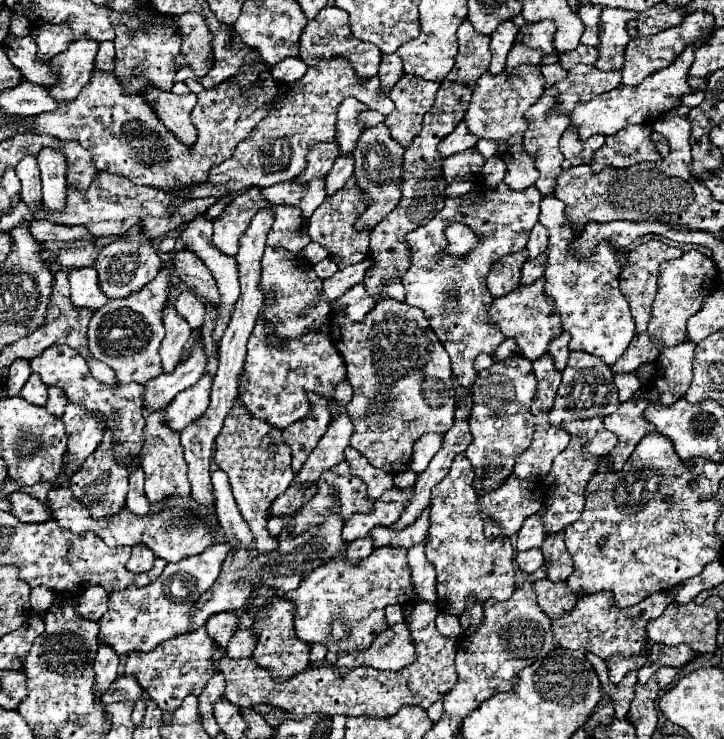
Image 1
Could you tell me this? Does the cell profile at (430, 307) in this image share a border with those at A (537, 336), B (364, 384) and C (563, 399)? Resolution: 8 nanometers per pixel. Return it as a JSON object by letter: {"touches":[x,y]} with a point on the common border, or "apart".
{"A":{"touches":[491,320]},"B":{"touches":[436,336]},"C":"apart"}

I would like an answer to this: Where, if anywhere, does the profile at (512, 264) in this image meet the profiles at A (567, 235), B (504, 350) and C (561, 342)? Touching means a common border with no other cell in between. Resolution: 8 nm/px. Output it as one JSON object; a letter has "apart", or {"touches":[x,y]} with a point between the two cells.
{"A":"apart","B":"apart","C":"apart"}

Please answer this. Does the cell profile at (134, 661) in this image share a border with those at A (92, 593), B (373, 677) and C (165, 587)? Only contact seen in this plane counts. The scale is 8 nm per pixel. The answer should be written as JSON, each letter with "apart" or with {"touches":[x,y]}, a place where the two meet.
{"A":"apart","B":{"touches":[215,666]},"C":{"touches":[159,644]}}

